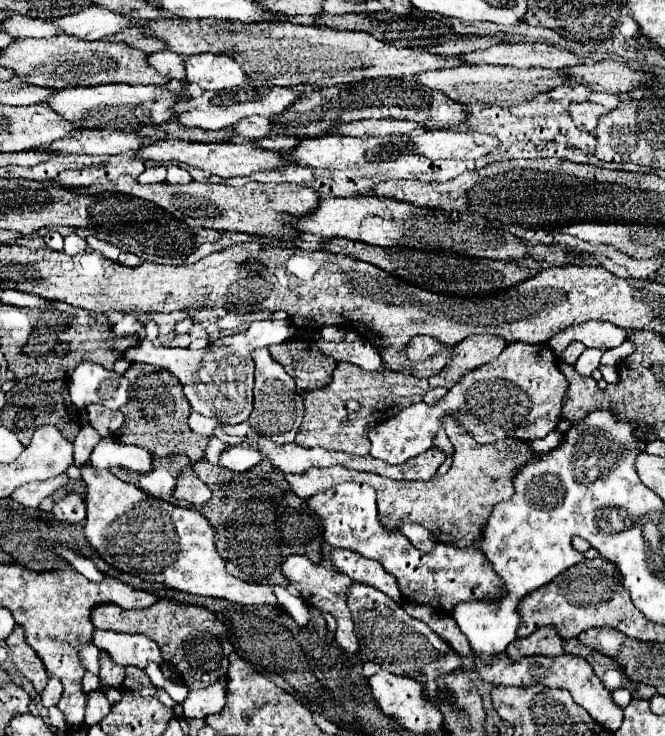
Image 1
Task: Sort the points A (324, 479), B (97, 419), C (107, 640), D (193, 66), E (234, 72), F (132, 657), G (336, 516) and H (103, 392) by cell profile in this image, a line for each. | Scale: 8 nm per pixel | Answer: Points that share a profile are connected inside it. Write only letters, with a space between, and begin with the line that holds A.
A
B
C F
D E
G
H

